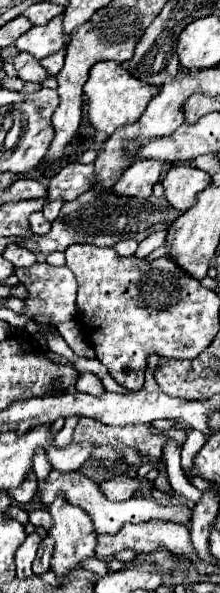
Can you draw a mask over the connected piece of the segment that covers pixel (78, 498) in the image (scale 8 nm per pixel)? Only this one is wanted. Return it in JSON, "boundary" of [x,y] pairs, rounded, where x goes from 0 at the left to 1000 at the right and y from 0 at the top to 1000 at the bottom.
{"boundary":[[[236,793],[218,799],[218,806],[173,816],[173,833],[191,836],[191,850],[218,853],[264,830],[291,830],[291,840],[336,850],[336,853],[364,853],[427,880],[436,887],[436,901],[527,901],[545,897],[545,890],[573,884],[573,880],[600,880],[600,884],[627,884],[627,880],[673,880],[673,877],[745,877],[745,880],[809,880],[809,884],[855,884],[873,877],[873,860],[855,853],[791,853],[791,850],[764,850],[764,853],[736,853],[700,843],[664,843],[645,836],[609,836],[591,843],[564,843],[564,847],[509,847],[509,843],[482,843],[482,836],[464,836],[464,826],[455,820],[409,809],[400,803],[364,799],[364,796],[264,796],[264,793]]]}

